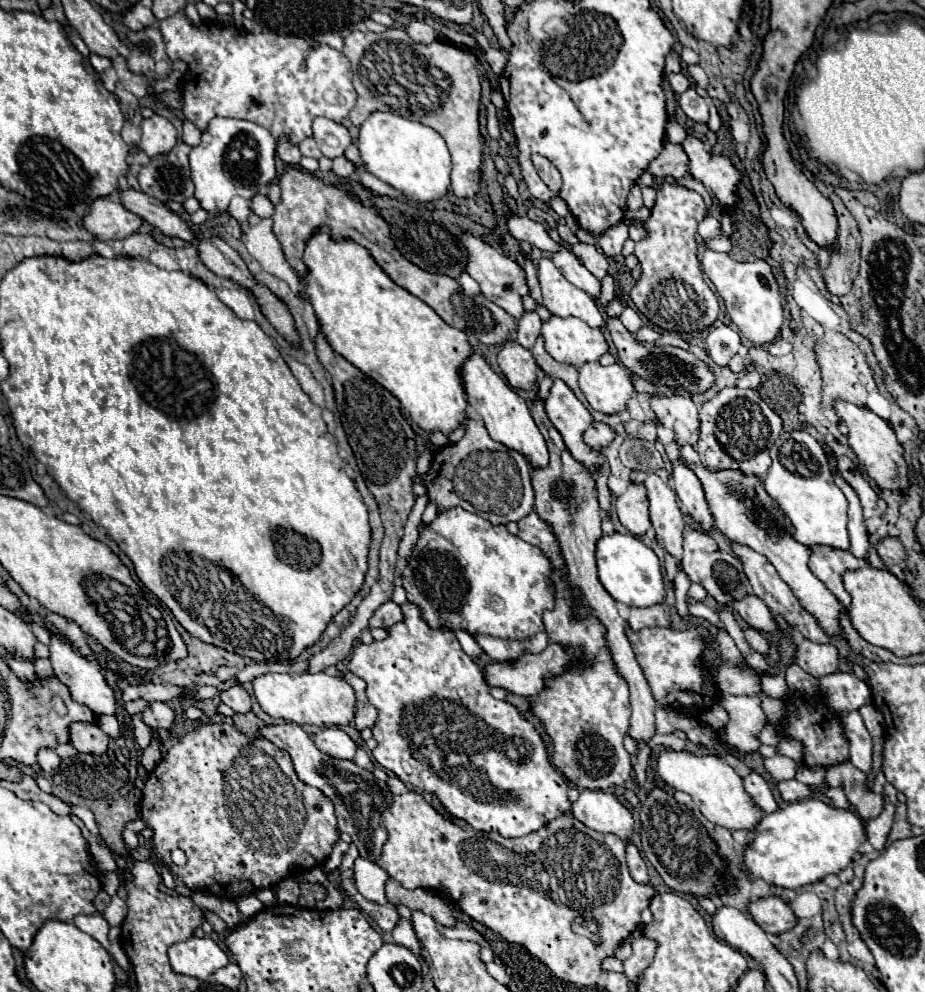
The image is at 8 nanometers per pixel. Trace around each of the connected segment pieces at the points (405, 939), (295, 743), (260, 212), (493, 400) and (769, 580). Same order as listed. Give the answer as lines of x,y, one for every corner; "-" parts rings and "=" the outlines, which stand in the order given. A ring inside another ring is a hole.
397,906
397,910
399,910
399,914
401,914
401,920
399,920
397,928
393,930
393,940
395,940
397,944
407,946
409,950
417,952
417,956
419,956
421,948
419,948
419,944
417,944
415,932
413,932
413,928
411,928
411,924
409,924
411,912
409,912
409,908
405,908
405,906
=
273,724
265,726
261,732
263,738
273,742
275,746
287,750
291,754
295,772
301,782
319,788
335,806
335,814
339,818
339,830
347,832
353,840
353,844
359,850
359,856
371,862
377,862
381,858
381,848
387,842
387,830
381,822
381,814
387,810
387,806
393,800
393,794
389,786
373,776
373,772
357,766
355,762
347,760
333,760
331,756
325,756
311,740
311,736
299,726
299,724
=
255,194
251,198
251,210
257,216
271,216
273,214
273,204
271,204
271,200
265,194
=
473,354
461,368
461,374
463,374
465,392
467,392
467,402
475,406
475,410
485,420
485,428
489,436
505,444
507,448
523,454
525,460
531,464
531,468
545,468
549,464
549,452
545,446
545,438
541,436
539,428
535,426
529,414
527,402
489,368
489,364
483,360
481,354
=
731,544
731,548
741,558
741,562
745,564
745,574
749,576
749,582
753,586
753,594
757,598
761,598
775,614
781,614
787,620
787,624
795,626
795,630
799,630
807,640
817,642
817,644
829,644
831,642
831,638
821,630
817,620
809,612
805,612
805,608
801,608
801,604
793,596
791,588
777,576
777,572
773,572
773,566
765,560
765,556
757,556
757,552
753,552
751,548
741,548
741,544

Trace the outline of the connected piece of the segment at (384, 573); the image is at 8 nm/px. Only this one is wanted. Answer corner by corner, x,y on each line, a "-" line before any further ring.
319,330
317,340
315,340
315,352
317,352
317,358
323,364
323,368
327,368
329,374
333,376
333,390
335,390
335,398
337,398
337,408
341,414
345,434
349,438
349,446
353,448
353,454
355,454
357,462
361,464
359,470
367,482
373,482
373,484
367,484
367,488
371,490
371,494
375,496
375,500
379,504
381,520
383,520
383,528
385,528
385,538
383,538
381,554
379,554
381,556
381,562
379,562
381,576
379,576
377,584
371,588
371,594
357,608
357,616
353,618
351,626
345,628
345,632
341,632
341,636
337,640
333,640
333,644
329,644
319,654
311,656
307,672
323,672
325,668
335,666
337,662
345,660
353,650
355,638
361,636
361,632
367,628
367,622
373,616
373,612
381,604
391,600
393,586
395,586
395,570
397,570
397,560
399,560
397,548
399,548
399,542
403,538
403,526
407,522
407,516
415,504
413,478
417,476
417,472
415,472
415,458
417,458
415,432
409,426
407,418
401,414
399,400
389,390
385,390
381,384
377,384
373,378
363,374
351,362
347,362
341,354
337,354
329,346
329,342
321,330

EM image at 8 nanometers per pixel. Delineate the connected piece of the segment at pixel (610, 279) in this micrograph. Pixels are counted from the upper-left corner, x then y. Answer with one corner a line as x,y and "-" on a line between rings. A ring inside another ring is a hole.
605,274
601,282
603,282
601,302
603,302
603,306
607,306
613,300
613,296
615,296
615,276
613,274

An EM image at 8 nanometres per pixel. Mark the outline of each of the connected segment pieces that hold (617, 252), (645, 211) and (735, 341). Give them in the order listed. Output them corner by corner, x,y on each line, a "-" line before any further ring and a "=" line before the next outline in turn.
619,222
615,226
611,226
609,230
605,230
601,236
599,236
599,246
601,250
611,256
611,258
621,258
621,248
623,248
623,242
629,238
627,234
627,224
625,222
=
639,208
639,210
627,210
625,212
625,222
645,222
649,218
649,208
=
721,324
721,326
711,326
709,328
709,334
705,338
707,342
707,352
711,354
711,358
719,364
719,366
727,366
729,360
739,352
741,348
741,338
739,334

